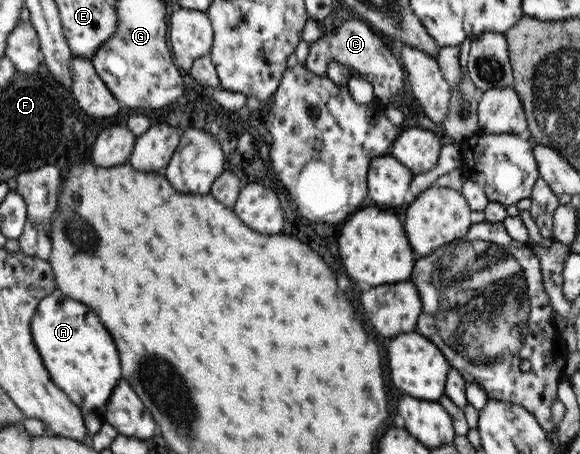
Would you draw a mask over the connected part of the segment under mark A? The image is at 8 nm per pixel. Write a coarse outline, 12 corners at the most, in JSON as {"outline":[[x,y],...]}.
{"outline":[[55,289],[30,334],[73,406],[100,412],[119,379],[95,313]]}

